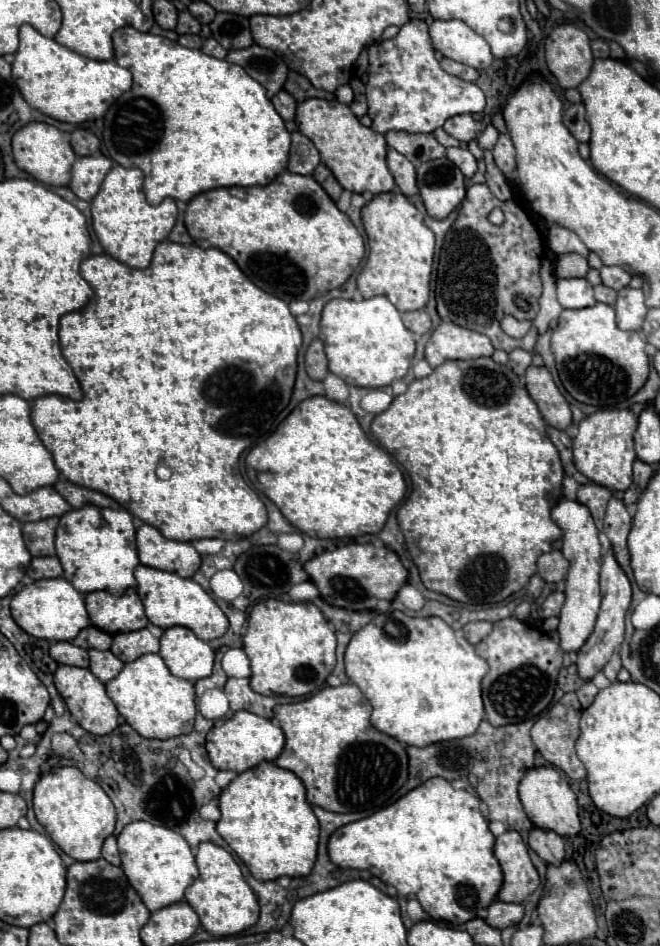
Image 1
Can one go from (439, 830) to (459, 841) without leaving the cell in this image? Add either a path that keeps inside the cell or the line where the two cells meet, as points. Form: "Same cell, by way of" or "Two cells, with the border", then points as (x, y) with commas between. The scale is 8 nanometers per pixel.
Same cell, by way of (449, 833)

